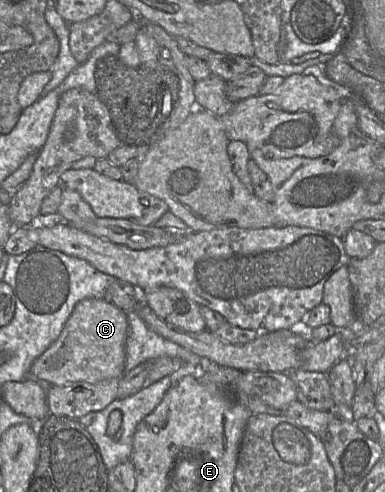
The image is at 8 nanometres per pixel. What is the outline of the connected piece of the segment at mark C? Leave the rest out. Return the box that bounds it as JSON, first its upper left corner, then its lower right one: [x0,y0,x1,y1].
[30,299,127,386]

